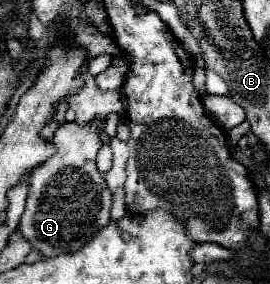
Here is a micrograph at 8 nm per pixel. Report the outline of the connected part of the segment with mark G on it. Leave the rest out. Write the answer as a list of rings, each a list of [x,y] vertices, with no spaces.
[[[103,119],[85,127],[77,123],[61,125],[53,137],[53,145],[57,147],[55,155],[35,167],[29,177],[27,205],[17,229],[43,257],[75,253],[111,221],[111,193],[95,167],[95,157],[101,147],[97,129],[103,129]]]

